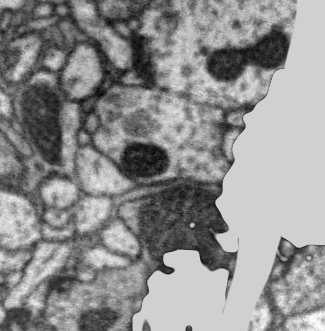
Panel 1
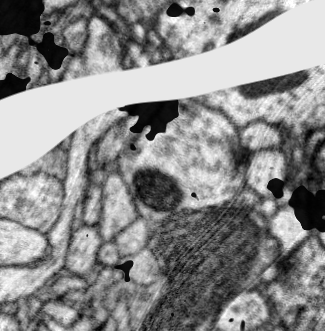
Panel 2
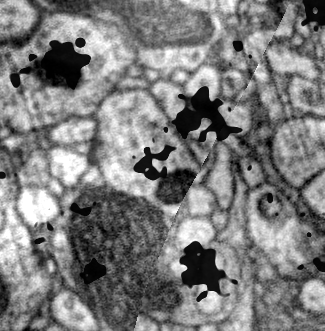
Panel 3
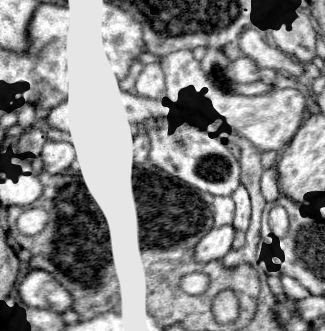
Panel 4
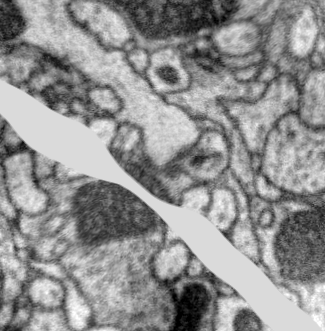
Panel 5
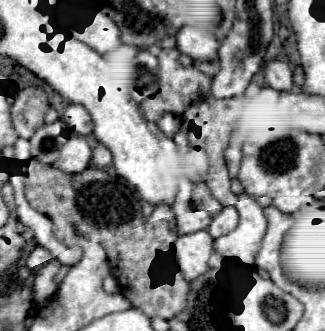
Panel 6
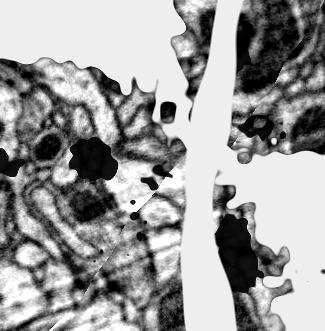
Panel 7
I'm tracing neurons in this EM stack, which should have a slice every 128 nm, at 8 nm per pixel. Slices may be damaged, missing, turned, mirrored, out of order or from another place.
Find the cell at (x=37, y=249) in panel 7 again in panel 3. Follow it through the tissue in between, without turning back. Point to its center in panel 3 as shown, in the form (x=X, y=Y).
(x=67, y=308)

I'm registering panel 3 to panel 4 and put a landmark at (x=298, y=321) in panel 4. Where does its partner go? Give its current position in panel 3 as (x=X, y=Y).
(x=274, y=312)

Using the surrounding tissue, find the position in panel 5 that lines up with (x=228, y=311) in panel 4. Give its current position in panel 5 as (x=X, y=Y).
(x=195, y=328)

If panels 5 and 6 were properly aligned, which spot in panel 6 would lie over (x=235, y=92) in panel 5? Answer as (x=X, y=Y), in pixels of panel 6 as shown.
(x=212, y=106)

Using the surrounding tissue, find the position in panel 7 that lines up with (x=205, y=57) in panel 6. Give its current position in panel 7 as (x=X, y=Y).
(x=198, y=65)

